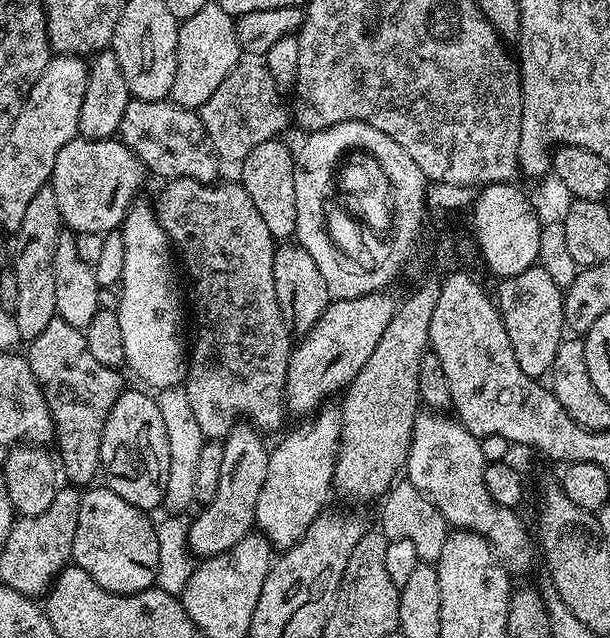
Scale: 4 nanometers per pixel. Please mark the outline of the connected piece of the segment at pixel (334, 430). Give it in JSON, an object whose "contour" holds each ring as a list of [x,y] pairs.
{"contour":[[[324,406],[314,413],[296,432],[291,432],[269,452],[269,474],[257,498],[255,522],[258,531],[276,549],[294,546],[311,523],[324,511],[327,495],[332,495],[335,463],[341,438],[341,418],[338,407]]]}

